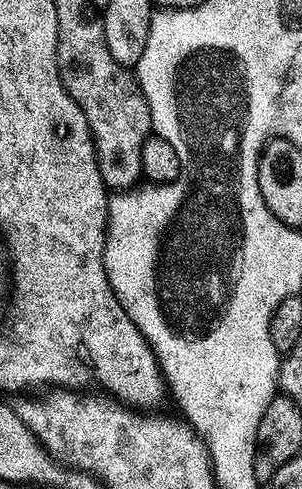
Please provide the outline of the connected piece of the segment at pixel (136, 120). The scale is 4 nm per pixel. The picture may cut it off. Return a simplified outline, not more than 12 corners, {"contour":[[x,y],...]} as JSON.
{"contour":[[135,76],[80,109],[110,191],[141,180],[153,132]]}

